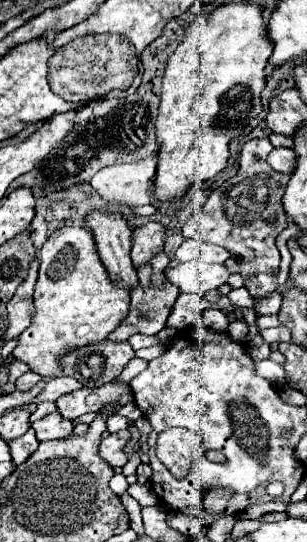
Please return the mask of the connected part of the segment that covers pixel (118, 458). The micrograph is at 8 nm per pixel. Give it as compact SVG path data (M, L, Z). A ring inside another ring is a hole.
M120 430L120 432L114 432L106 438L100 440L100 446L98 446L98 454L100 458L104 458L112 468L116 466L124 466L128 462L126 454L124 454L124 446L126 442L130 440L130 432L128 430Z

